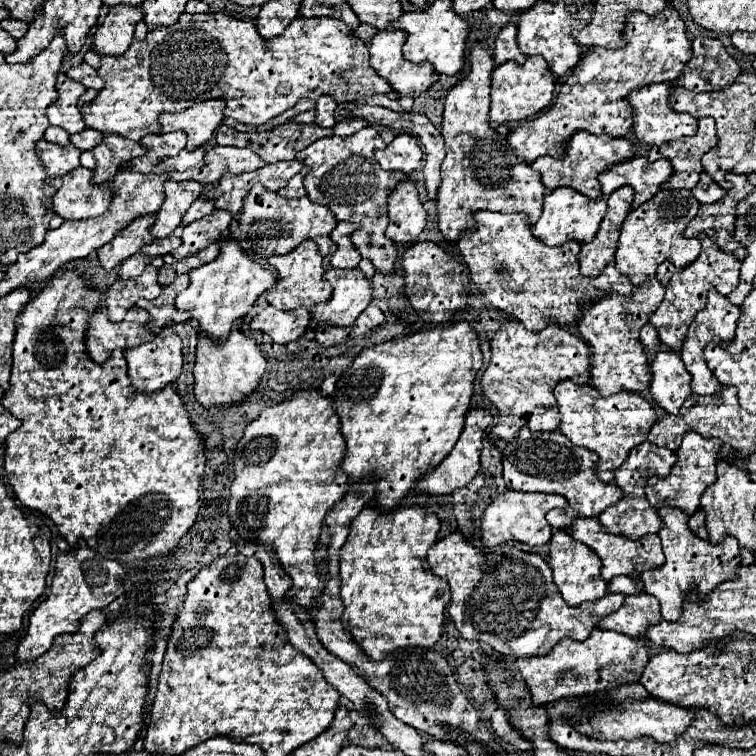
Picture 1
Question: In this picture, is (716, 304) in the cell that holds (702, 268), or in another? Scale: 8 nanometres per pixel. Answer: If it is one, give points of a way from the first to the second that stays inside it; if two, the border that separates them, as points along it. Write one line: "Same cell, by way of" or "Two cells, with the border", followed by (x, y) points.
Two cells, with the border (680, 352), (691, 321), (699, 314), (699, 311), (706, 307), (709, 291), (717, 290), (719, 295), (728, 296)

